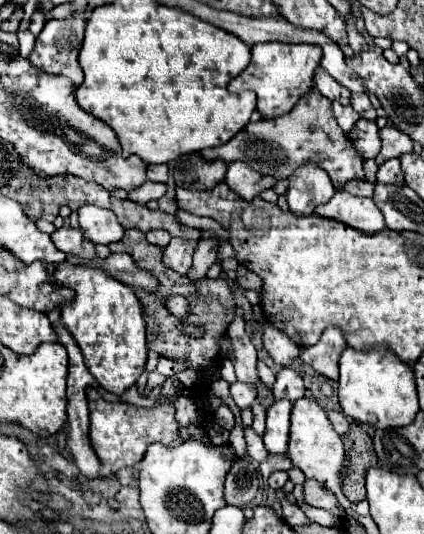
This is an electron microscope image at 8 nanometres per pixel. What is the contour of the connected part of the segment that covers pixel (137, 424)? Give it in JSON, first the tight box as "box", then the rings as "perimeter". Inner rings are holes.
{"box":[88,389,178,473],"perimeter":[[[88,389],[88,407],[90,407],[90,443],[98,459],[110,465],[112,473],[136,465],[150,443],[168,445],[178,439],[178,423],[174,419],[174,409],[170,405],[160,405],[152,409],[128,405],[128,403],[108,403],[96,389]]]}

